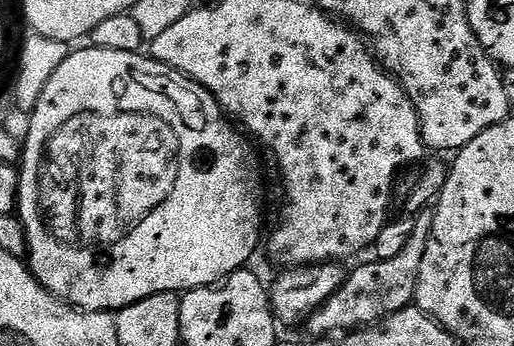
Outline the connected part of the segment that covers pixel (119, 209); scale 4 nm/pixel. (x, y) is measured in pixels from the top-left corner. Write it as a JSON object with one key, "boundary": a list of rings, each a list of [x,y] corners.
{"boundary":[[[83,46],[87,47],[80,51],[72,50],[49,78],[40,100],[29,115],[31,124],[27,127],[27,140],[24,138],[21,143],[17,218],[23,223],[23,236],[27,238],[25,259],[35,280],[50,295],[56,295],[81,311],[118,313],[145,297],[166,291],[186,293],[199,287],[213,287],[235,271],[244,270],[250,264],[247,262],[251,254],[258,247],[260,250],[259,234],[263,231],[263,175],[259,172],[260,152],[256,144],[233,126],[219,102],[203,86],[180,71],[137,51],[121,53],[117,49]]]}

